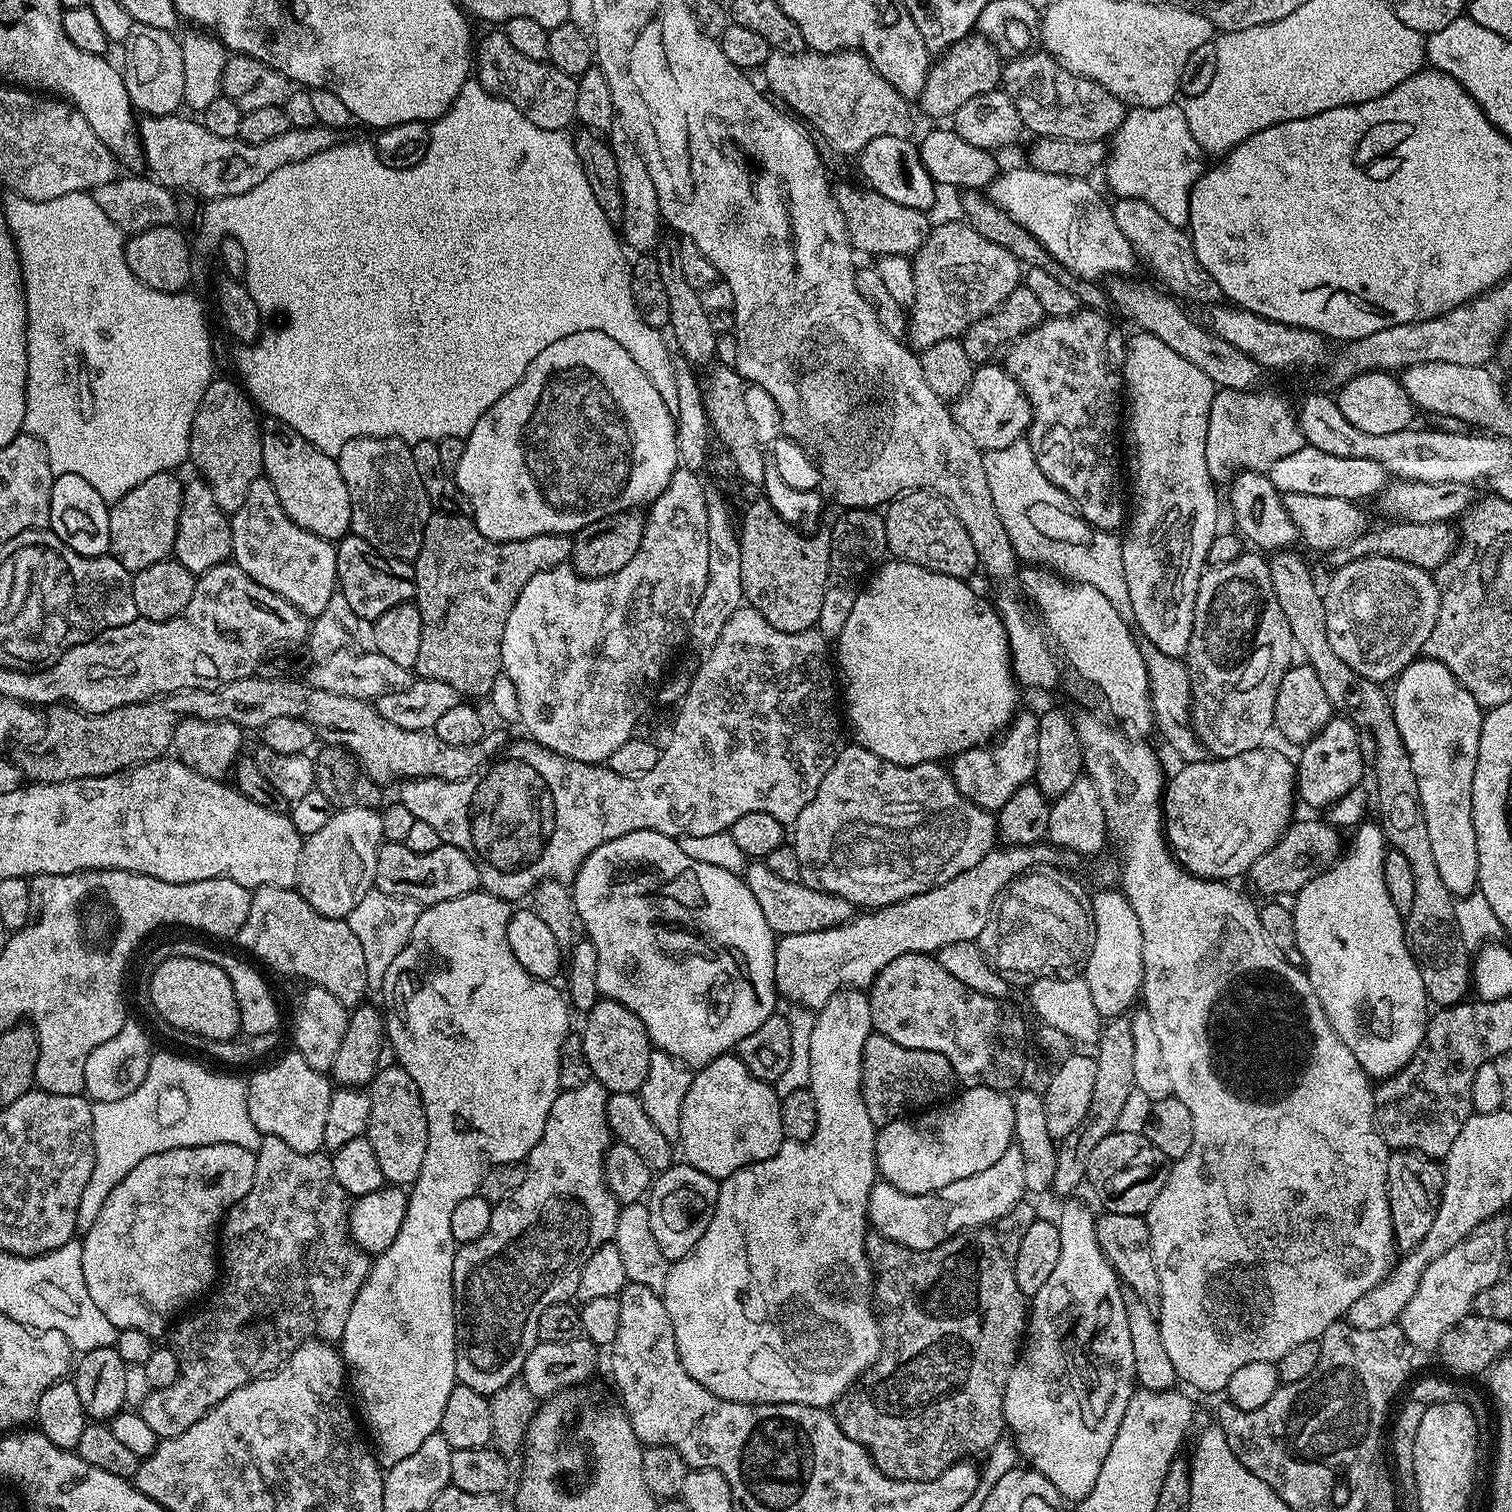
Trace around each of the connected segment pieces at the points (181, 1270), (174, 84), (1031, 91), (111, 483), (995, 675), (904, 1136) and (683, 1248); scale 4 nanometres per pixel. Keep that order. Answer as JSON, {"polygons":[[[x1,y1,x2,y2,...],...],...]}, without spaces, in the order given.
{"polygons":[[[211,1144,197,1148,175,1148,174,1150,166,1150,162,1154,150,1154,146,1158,142,1158,142,1162,138,1162,138,1166,134,1166,134,1170,130,1170,130,1174,126,1174,126,1178,122,1178,122,1182,118,1182,118,1186,114,1186,114,1190,110,1190,106,1202,102,1202,102,1210,98,1210,98,1219,94,1221,94,1226,90,1226,90,1230,83,1233,82,1274,86,1278,86,1290,90,1290,90,1298,94,1298,98,1310,102,1310,102,1314,106,1314,106,1318,110,1318,110,1322,114,1322,117,1330,121,1328,142,1330,142,1334,159,1338,164,1331,164,1335,169,1331,170,1325,177,1319,176,1311,187,1300,196,1300,200,1295,203,1297,217,1283,218,1233,221,1231,225,1215,238,1201,246,1198,246,1194,252,1189,255,1169,255,1152,246,1150,242,1146]],[[133,23,132,33,123,41,124,85,130,94,130,102,137,113,144,116,171,116,176,107,184,104,184,71,180,40,166,30]],[[1043,50,1007,61,1002,68,1002,90,1018,106,1025,129,1033,137,1107,141,1124,121,1126,106,1110,90,1070,71]],[[71,192,62,198,49,200,28,200,15,194,5,197,2,214,18,250,28,315,28,385,24,387,23,431,38,438,42,446,46,446,53,477,78,474,78,478,86,478,86,482,90,482,90,486,94,486,94,490,102,494,109,506,117,504,126,494,130,494,130,490,134,490,134,486,146,482,146,478,179,469,179,464,188,460,194,414,198,414,198,402,202,402,206,386,210,386,214,379,212,352,208,349,208,328,204,325,204,316,196,312,196,300,189,294,159,292,134,278,130,266,126,266,125,229,110,222,106,210,102,210,102,206,98,206,98,202,94,202,88,192]],[[892,558,881,563,871,573,870,579,857,595,854,610,851,611,850,618,847,619,846,626,843,627,838,639,838,646,840,646,838,672,842,677,842,704,846,709,847,723,848,720,852,723,852,732,856,735,853,736,855,743,878,754,878,758,886,758,886,762,894,762,898,766,914,766,947,761,957,756,959,752,979,748,980,745,989,743,999,736,1012,723,1012,718,1018,711,1018,705,1016,705,1018,681,1012,675,1012,656,1008,652,1008,635,1004,629,1004,618,993,605,991,608,968,583,967,579,959,580,953,576,938,574,934,570,926,570,922,566,905,560]],[[964,1088,961,1096,949,1099,947,1102,941,1103,939,1106,929,1107,927,1110,921,1111,919,1114,909,1115,907,1118,892,1120,888,1124,883,1125,876,1134,876,1170,882,1177,883,1183,893,1184,898,1190,902,1190,906,1194,926,1194,927,1192,937,1192,942,1186,950,1186,950,1182,958,1182,958,1178,970,1178,970,1174,978,1174,982,1170,986,1170,990,1166,994,1166,994,1162,998,1162,998,1158,1002,1158,1002,1154,1006,1154,1006,1150,1013,1147,1014,1133,1016,1131,1016,1114,1017,1105,1012,1105,1011,1095,1008,1092,999,1092,998,1090,990,1090,989,1088]],[[686,1162,673,1163,652,1180,646,1196,650,1230,654,1230,654,1242,658,1242,658,1250,666,1254,668,1261,678,1261,698,1246,698,1238,706,1234,706,1226,710,1226,710,1220,716,1213,719,1193,720,1185,710,1178,710,1174,702,1174,702,1170]]]}

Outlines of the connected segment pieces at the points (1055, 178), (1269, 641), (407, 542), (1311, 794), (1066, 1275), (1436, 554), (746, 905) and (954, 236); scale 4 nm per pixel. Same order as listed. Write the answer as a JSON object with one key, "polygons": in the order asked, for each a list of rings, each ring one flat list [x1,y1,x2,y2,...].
{"polygons":[[[1031,166,1012,168,1009,172,1001,171,993,184,988,185,986,196,1006,213,1014,223,1024,227,1042,247,1066,270,1073,272,1080,280,1103,281,1103,276,1120,278,1123,272,1131,270,1138,264,1138,257,1126,234,1118,230,1118,222,1114,222,1112,204,1104,201,1096,193,1096,188,1087,179,1079,176,1059,176,1058,174,1042,174,1042,170,1034,170]],[[1245,551,1243,556,1234,558,1234,562,1226,566,1208,568,1200,578,1198,594,1196,595,1196,605,1194,606,1194,630,1188,639,1188,650,1186,653,1186,663,1188,673,1192,675,1192,728,1198,734,1198,738,1203,742,1213,757,1223,758,1234,754,1246,754,1246,750,1254,750,1265,743,1264,739,1274,728,1274,698,1278,698,1278,685,1286,674,1286,670,1294,663,1294,641,1292,631,1286,622,1286,614,1282,614,1282,606,1278,606,1278,598,1274,598,1274,586,1270,582,1270,570,1268,560,1263,555,1255,551]],[[359,436,346,442,346,446,342,446,340,455,336,457,336,465,342,470,342,478,350,490,351,535,370,542,370,546,374,546,384,556,393,556,409,562,415,561,422,546,430,505,426,490,422,486,422,478,418,478,418,470,414,470,411,447,395,436]],[[1333,718,1309,744,1299,749,1300,760,1296,764,1296,791,1299,799,1305,800,1312,808,1327,809,1329,804,1338,802,1346,790,1357,787,1366,771,1362,754,1358,750,1360,732,1347,718]],[[1068,1198,1063,1201,1060,1208,1060,1217,1055,1221,1062,1238,1062,1254,1058,1254,1058,1263,1054,1265,1054,1271,1038,1294,1031,1297,1030,1315,1026,1321,1026,1335,1022,1341,1019,1356,1016,1357,1016,1365,1010,1370,1010,1378,1006,1382,1006,1394,1004,1395,1004,1423,1007,1431,1012,1432,1016,1439,1016,1448,1025,1456,1027,1463,1035,1472,1040,1472,1062,1493,1065,1501,1079,1502,1085,1500,1094,1490,1094,1482,1098,1482,1098,1470,1102,1470,1102,1462,1106,1462,1106,1454,1110,1454,1110,1442,1114,1442,1114,1434,1118,1434,1118,1426,1122,1426,1122,1414,1126,1414,1126,1406,1130,1406,1130,1398,1134,1389,1141,1388,1153,1390,1172,1390,1177,1387,1176,1371,1166,1354,1166,1346,1162,1343,1160,1333,1160,1321,1157,1313,1138,1294,1122,1287,1120,1277,1110,1266,1108,1259,1104,1257,1103,1250,1098,1246,1096,1237,1096,1216,1082,1201,1077,1198]],[[1384,522,1381,528,1367,530,1337,548,1329,551,1329,569,1335,570,1355,560,1371,556,1389,556,1398,562,1410,562,1410,566,1418,566,1435,570,1442,567,1458,547,1458,532,1448,522]],[[643,828,637,832,622,834,622,838,614,838,614,842,606,842,598,846,598,850,594,850,594,854,590,854,586,862,582,862,576,879,571,881,570,887,573,900,582,902,583,915,584,912,588,915,589,922,608,924,609,938,620,940,620,948,624,951,625,980,622,1003,644,1023,653,1049,699,1070,714,1058,731,1053,736,1045,742,1042,742,1038,746,1038,746,1034,754,1034,754,1030,758,1030,758,1026,762,1026,762,1022,766,1022,766,1018,770,1018,777,1011,776,942,778,937,766,922,766,917,762,914,762,906,758,906,754,894,750,894,748,885,737,873,722,870,722,866,709,866,707,862,694,862,694,858,689,858,673,837]],[[952,220,949,224,940,224,931,229,926,238,924,245,918,249,917,252,911,257,913,276,914,276,914,300,910,307,910,315,907,317,908,331,906,333,906,340,913,349,923,350,929,348,934,342,942,342,943,340,955,340,963,337,964,332,969,328,969,325,975,324,981,320,983,316,988,316,990,313,995,312,997,308,1002,306,1002,302,1006,302,1006,298,1010,298,1010,294,1014,294,1014,290,1021,287,1022,284,1022,265,1016,260,1014,254,1010,250,1006,250,1002,245,998,245,997,242,988,241,977,232,967,222,961,222,960,220]]]}

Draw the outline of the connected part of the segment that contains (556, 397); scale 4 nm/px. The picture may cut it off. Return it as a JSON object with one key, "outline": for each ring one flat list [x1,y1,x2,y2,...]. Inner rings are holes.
{"outline":[[582,330,578,334,566,334,566,338,558,338,558,342,550,342,546,350,538,354,530,362,526,374,511,388,482,418,478,418,478,426,465,439,462,450,462,462,458,462,458,470,454,473,456,486,461,497,468,499,470,515,475,520,478,530,491,540,525,540,547,532,563,532,575,534,580,529,598,522,602,518,624,512,628,509,639,509,642,505,651,505,666,490,670,478,675,474,679,461,676,445,676,418,673,409,662,400,662,394,646,378,642,366,610,338,610,334,602,334,598,330]]}

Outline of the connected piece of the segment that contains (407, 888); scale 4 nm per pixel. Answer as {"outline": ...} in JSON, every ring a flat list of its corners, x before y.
{"outline":[[385,842,380,845,374,888,382,894,410,898,427,906,477,891,480,875,478,866,474,866,474,862,470,862,470,858,453,844,441,842,438,850,430,850,430,854,414,854,414,850,402,842]]}

